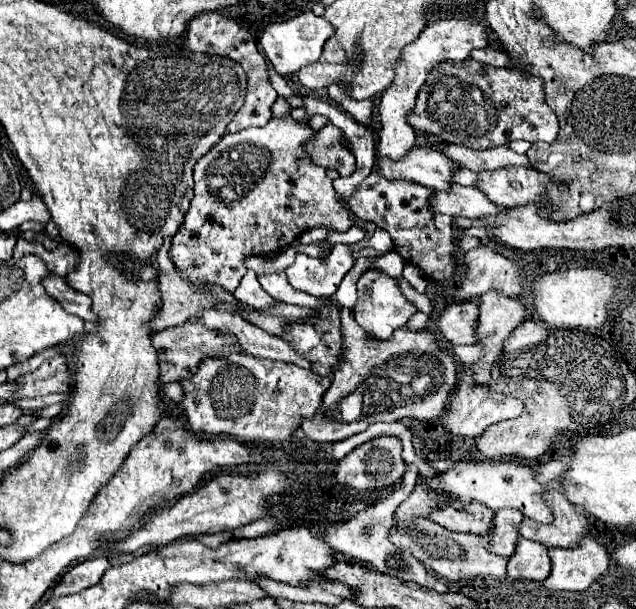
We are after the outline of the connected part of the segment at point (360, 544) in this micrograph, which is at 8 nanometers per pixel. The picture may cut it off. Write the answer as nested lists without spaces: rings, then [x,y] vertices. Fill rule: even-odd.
[[[407,464],[407,470],[405,470],[405,476],[401,480],[401,486],[397,490],[391,492],[391,496],[387,496],[385,500],[377,502],[373,508],[367,508],[365,512],[359,512],[355,514],[351,520],[347,520],[345,524],[333,524],[333,532],[329,532],[329,540],[333,544],[333,548],[337,548],[339,552],[359,560],[359,562],[367,562],[371,564],[371,568],[387,574],[387,576],[397,576],[405,582],[417,582],[421,584],[423,588],[427,590],[435,590],[435,592],[447,592],[447,586],[443,580],[439,580],[437,576],[433,576],[429,570],[425,570],[425,566],[415,558],[411,556],[411,552],[401,552],[399,548],[395,548],[391,542],[389,542],[389,516],[393,514],[393,508],[397,508],[397,504],[401,504],[401,498],[405,500],[405,496],[409,494],[409,490],[413,490],[413,484],[417,480],[417,466],[415,464]],[[371,526],[373,530],[369,534],[363,534],[363,530]]]

